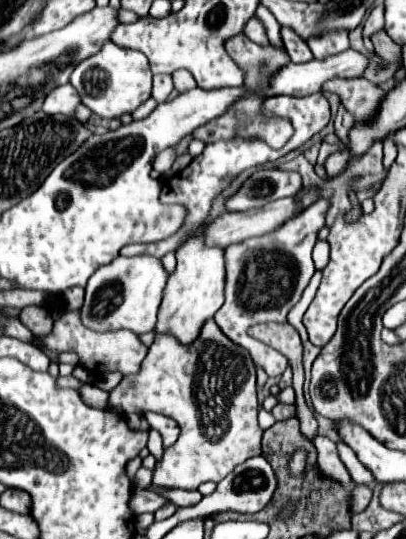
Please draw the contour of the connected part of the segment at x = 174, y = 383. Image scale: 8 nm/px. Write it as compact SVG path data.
M208 319L196 341L192 345L180 345L176 337L170 333L156 333L152 347L148 349L146 359L142 361L142 369L138 375L126 375L116 389L110 391L112 411L118 413L144 413L156 411L172 417L180 425L180 439L174 447L166 449L162 461L154 467L154 485L160 487L180 487L180 489L198 489L204 481L220 481L226 477L236 465L246 459L260 455L262 429L258 427L258 401L256 401L256 369L250 353L224 337L214 319Z

